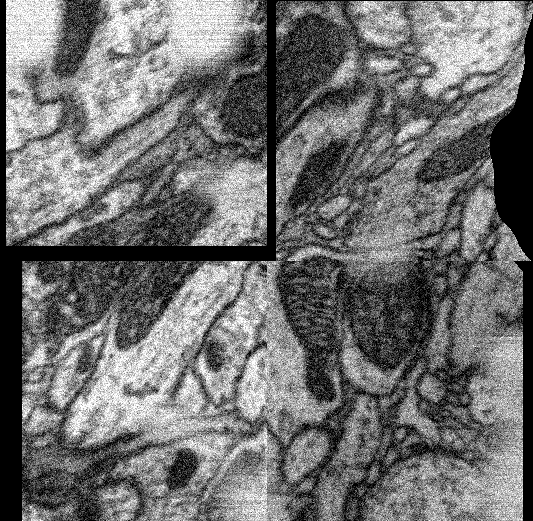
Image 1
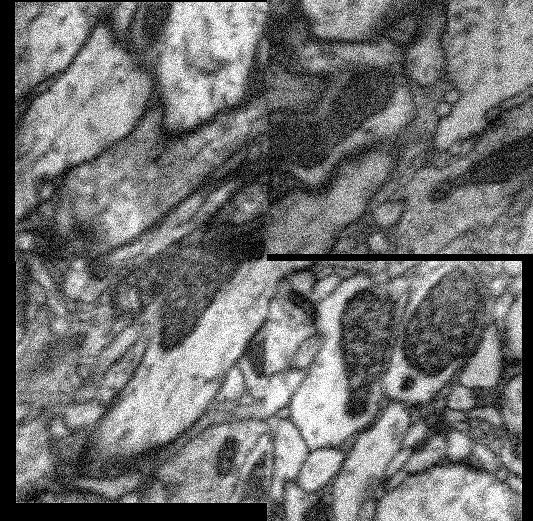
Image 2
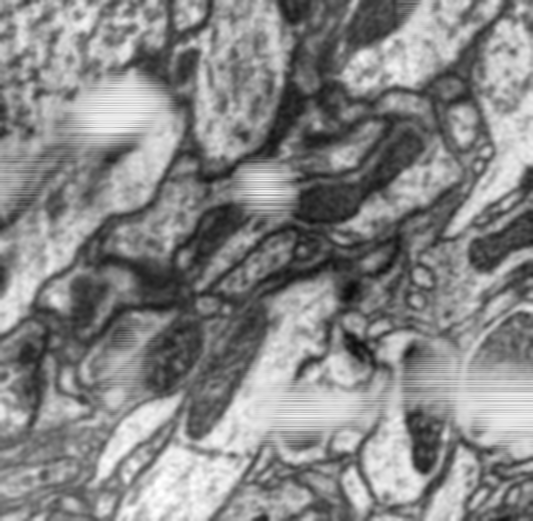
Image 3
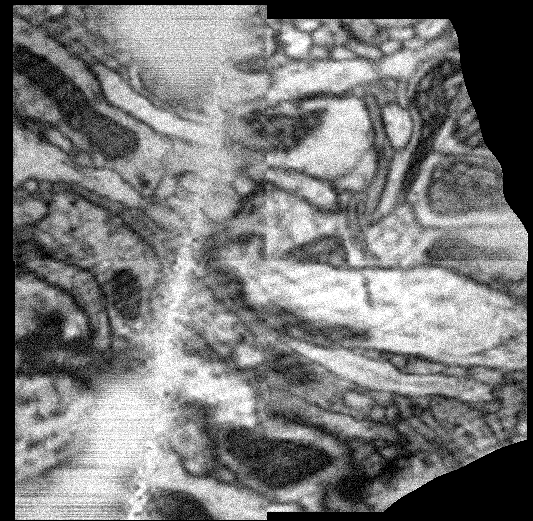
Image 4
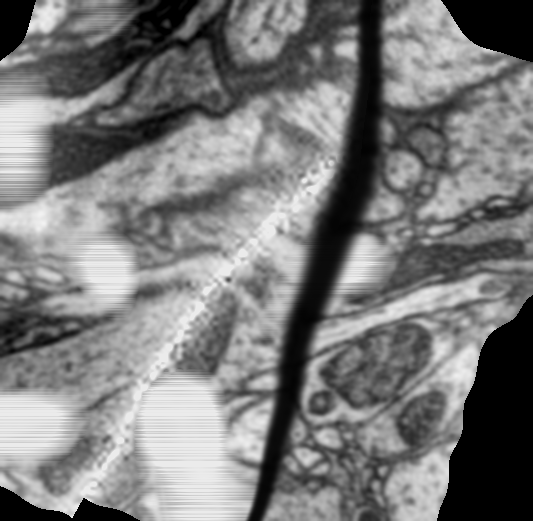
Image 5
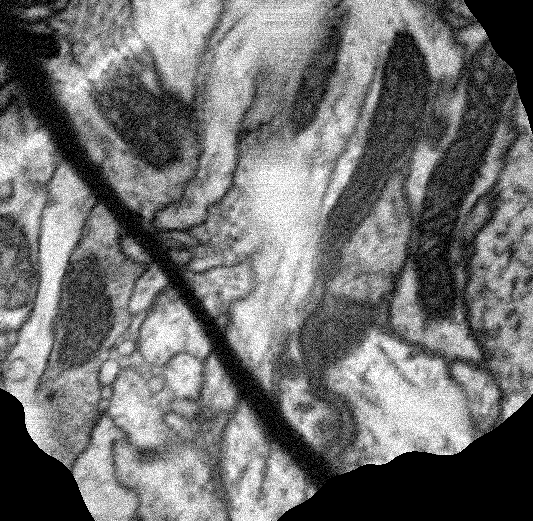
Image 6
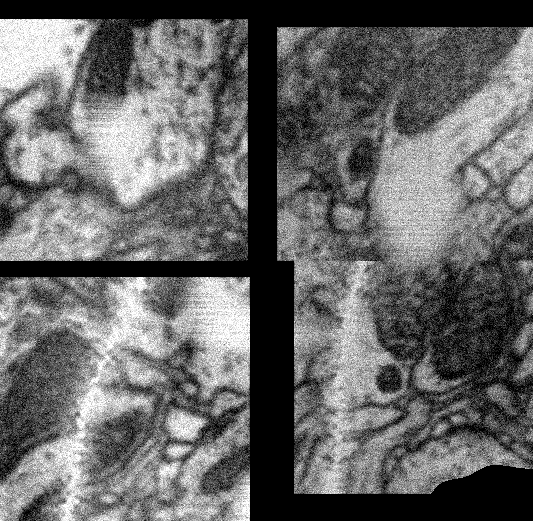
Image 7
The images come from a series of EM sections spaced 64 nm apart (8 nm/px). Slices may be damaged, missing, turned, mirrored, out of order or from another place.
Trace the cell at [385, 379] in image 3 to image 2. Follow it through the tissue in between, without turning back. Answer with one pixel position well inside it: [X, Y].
[307, 353]

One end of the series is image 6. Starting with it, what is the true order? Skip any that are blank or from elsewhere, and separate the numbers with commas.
6, 5, 4, 3, 2, 1, 7

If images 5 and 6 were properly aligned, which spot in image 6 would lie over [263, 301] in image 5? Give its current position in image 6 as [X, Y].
[144, 183]

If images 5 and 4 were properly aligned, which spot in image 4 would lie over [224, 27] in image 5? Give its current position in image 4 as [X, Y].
[64, 455]

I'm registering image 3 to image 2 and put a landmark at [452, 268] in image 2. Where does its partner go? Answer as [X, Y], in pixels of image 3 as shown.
[513, 318]

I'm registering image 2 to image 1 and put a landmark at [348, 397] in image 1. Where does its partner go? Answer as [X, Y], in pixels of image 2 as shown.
[379, 413]

